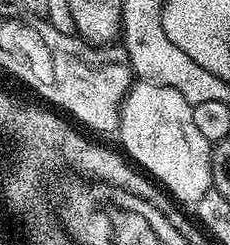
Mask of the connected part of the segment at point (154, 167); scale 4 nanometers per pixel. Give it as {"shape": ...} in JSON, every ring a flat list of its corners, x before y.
{"shape":[[144,80,134,81,133,87,125,96,119,111,119,135,121,134,120,149,149,178,156,180,166,191,174,194,176,201,181,204,195,204,211,189,213,185,213,156,211,143,203,140,199,128,195,125,193,108,175,88,160,86,158,82,147,82]]}

